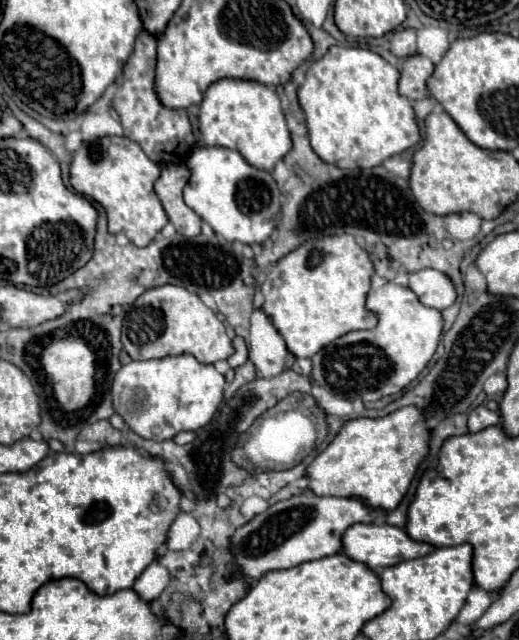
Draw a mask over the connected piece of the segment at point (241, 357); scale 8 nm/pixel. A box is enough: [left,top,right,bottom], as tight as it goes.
[228,336,248,368]

